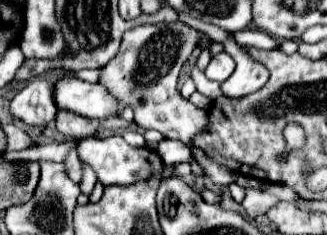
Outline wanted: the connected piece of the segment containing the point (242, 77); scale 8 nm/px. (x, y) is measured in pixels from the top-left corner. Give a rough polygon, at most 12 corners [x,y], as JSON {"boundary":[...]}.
{"boundary":[[197,19],[187,23],[219,41],[237,63],[221,83],[225,97],[239,99],[259,91],[269,71],[215,25]]}

